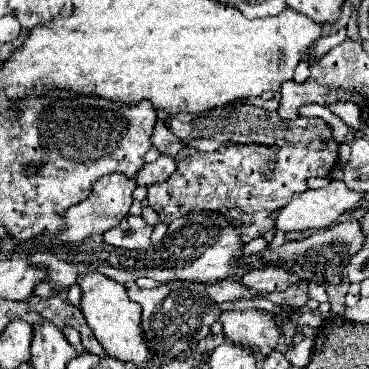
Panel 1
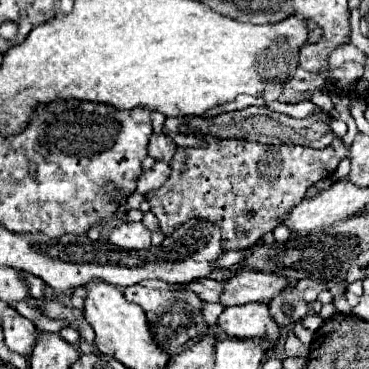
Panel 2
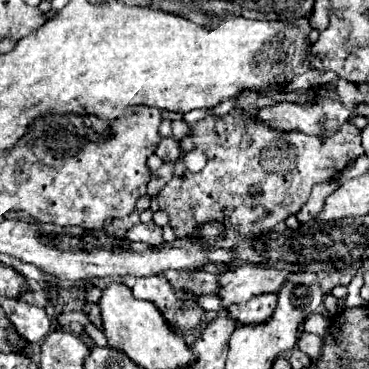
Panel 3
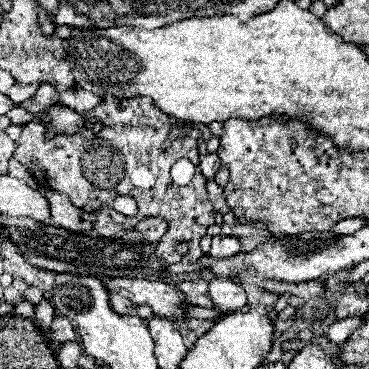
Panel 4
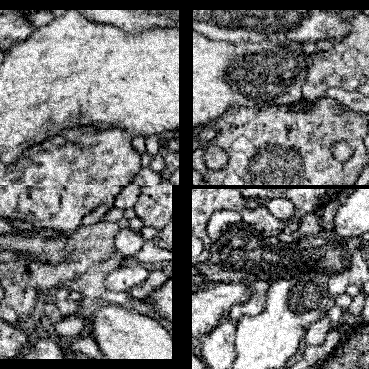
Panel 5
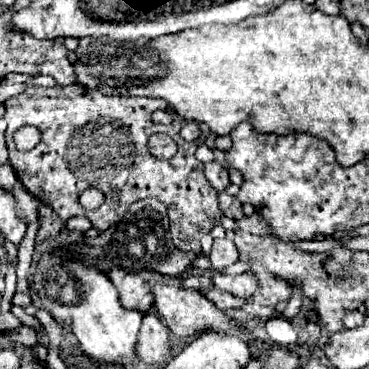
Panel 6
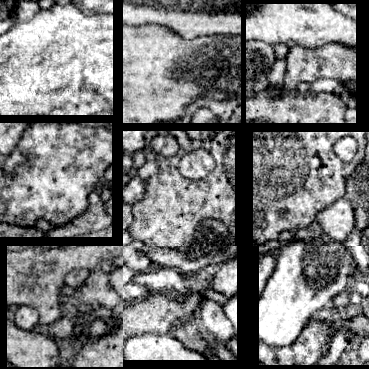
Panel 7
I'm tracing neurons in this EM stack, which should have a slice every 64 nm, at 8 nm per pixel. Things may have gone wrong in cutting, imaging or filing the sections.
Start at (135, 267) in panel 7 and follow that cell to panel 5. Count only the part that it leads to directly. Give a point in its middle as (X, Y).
(130, 242)

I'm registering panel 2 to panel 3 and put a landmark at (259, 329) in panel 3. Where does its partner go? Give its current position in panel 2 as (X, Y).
(249, 336)

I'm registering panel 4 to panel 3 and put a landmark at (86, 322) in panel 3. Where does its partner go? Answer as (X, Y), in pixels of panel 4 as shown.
(291, 332)

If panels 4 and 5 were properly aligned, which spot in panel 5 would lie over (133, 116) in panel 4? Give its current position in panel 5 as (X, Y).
(246, 125)

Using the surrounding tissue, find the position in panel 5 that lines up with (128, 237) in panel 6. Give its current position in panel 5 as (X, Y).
(247, 247)

